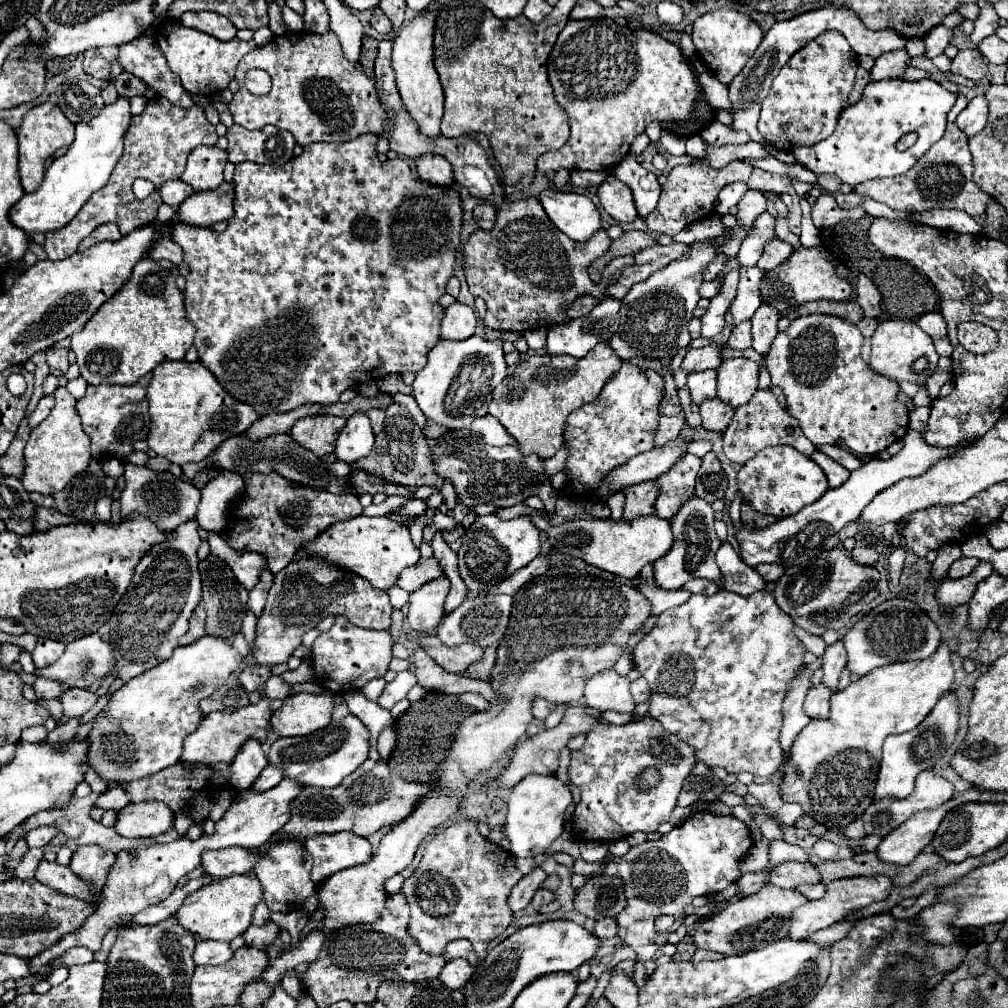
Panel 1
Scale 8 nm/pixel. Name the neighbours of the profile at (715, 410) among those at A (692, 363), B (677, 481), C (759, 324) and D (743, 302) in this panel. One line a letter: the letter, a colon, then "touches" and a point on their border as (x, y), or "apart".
A: apart
B: apart
C: apart
D: apart

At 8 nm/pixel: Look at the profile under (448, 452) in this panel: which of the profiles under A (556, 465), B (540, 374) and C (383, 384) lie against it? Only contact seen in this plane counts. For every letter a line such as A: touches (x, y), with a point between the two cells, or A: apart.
A: touches (544, 470)
B: touches (514, 438)
C: apart

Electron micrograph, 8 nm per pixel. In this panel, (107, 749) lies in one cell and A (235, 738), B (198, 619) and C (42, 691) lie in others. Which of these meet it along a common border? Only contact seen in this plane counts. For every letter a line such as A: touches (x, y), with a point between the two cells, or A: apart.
A: touches (187, 736)
B: touches (192, 642)
C: apart

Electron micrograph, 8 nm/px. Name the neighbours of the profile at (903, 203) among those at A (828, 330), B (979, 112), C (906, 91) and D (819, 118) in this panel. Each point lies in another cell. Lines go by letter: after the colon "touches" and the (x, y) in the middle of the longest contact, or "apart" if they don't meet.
A: apart
B: touches (960, 129)
C: touches (910, 167)
D: apart

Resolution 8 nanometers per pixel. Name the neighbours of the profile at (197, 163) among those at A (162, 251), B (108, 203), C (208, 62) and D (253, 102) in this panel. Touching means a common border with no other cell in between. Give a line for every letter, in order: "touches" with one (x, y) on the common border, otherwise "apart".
A: apart
B: touches (191, 152)
C: apart
D: apart

